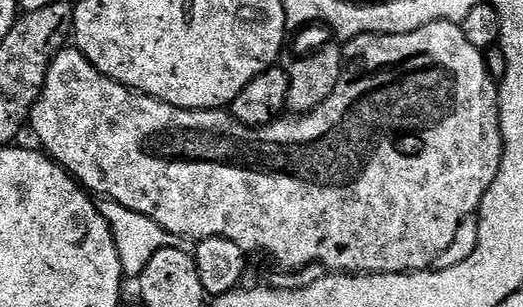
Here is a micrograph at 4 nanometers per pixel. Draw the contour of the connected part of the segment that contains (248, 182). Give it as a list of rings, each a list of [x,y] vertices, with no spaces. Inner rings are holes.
[[[455,21],[430,23],[413,33],[400,35],[358,35],[356,39],[346,40],[343,58],[345,66],[337,81],[337,89],[333,89],[330,97],[317,105],[317,109],[298,118],[280,117],[266,125],[248,125],[236,121],[223,109],[190,111],[142,95],[140,91],[130,91],[125,85],[102,75],[78,47],[68,45],[56,53],[49,65],[41,97],[36,99],[31,109],[29,127],[39,138],[38,146],[60,167],[64,167],[84,191],[117,205],[125,205],[125,209],[157,221],[157,225],[164,227],[172,237],[179,238],[180,235],[190,241],[225,237],[241,245],[245,252],[264,251],[283,269],[307,267],[310,263],[324,263],[325,268],[335,273],[405,274],[431,269],[434,259],[452,244],[461,221],[478,212],[489,185],[493,185],[501,169],[503,134],[497,81],[489,73],[484,52],[469,45],[462,26]]]

